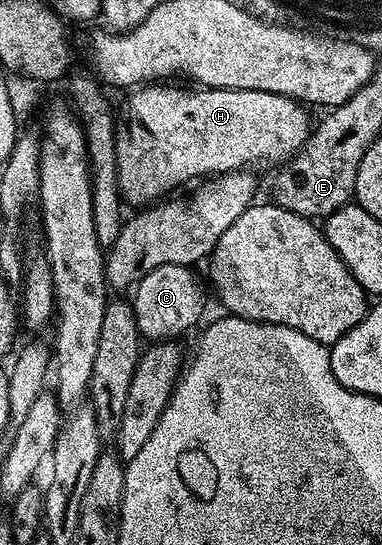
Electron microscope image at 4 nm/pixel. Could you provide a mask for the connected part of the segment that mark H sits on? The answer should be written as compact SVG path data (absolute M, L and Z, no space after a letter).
M150 82L145 86L138 86L129 93L130 96L122 104L122 109L117 109L115 123L115 156L116 170L118 171L118 188L121 192L121 199L127 205L138 204L146 206L151 202L161 201L169 197L173 188L178 188L181 184L186 184L189 180L197 181L199 178L210 178L215 174L223 172L241 172L243 170L259 170L266 168L269 164L273 166L285 165L300 151L309 139L312 131L312 120L305 107L291 96L281 96L272 94L264 90L240 90L239 88L203 88L201 86L189 86L190 88L169 88L166 82Z

